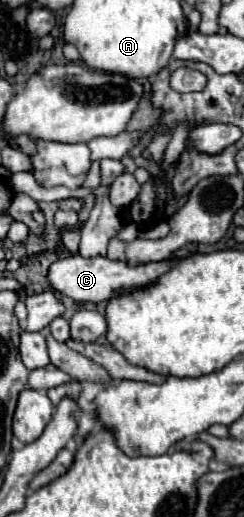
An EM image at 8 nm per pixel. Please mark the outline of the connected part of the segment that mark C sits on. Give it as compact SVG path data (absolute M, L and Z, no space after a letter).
M69 255L65 259L57 259L55 263L51 263L45 277L47 277L47 283L51 285L53 291L57 291L57 293L61 293L65 297L71 297L73 301L99 303L99 301L107 301L109 297L113 297L117 293L117 289L123 289L123 287L131 287L131 289L147 287L157 277L161 277L165 271L169 271L169 267L173 267L173 265L175 263L161 261L161 263L147 263L147 265L129 267L127 263L111 261L107 257L85 259L81 255Z

